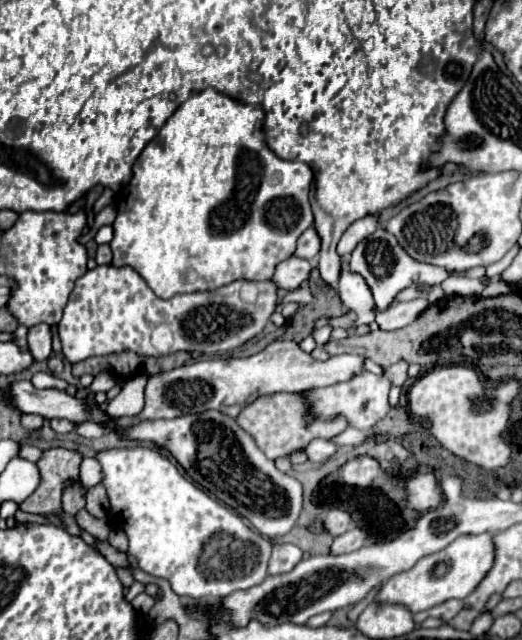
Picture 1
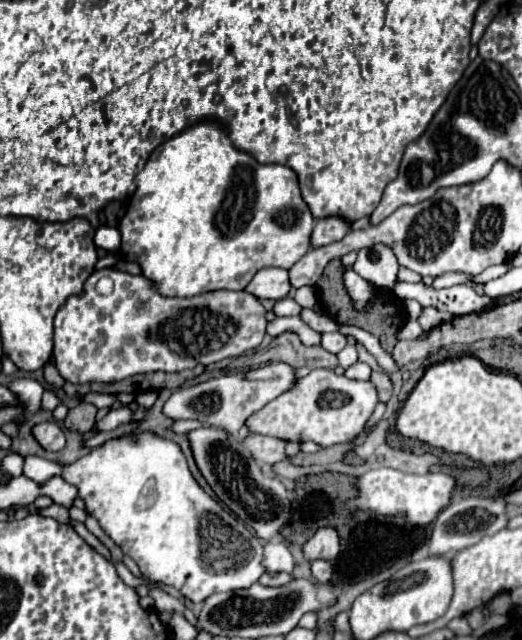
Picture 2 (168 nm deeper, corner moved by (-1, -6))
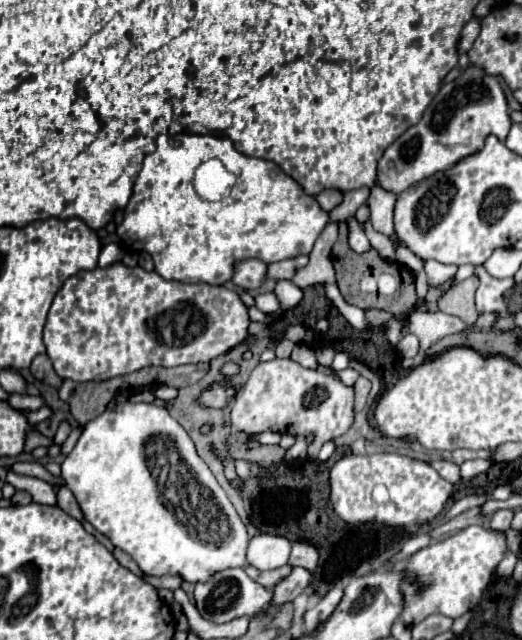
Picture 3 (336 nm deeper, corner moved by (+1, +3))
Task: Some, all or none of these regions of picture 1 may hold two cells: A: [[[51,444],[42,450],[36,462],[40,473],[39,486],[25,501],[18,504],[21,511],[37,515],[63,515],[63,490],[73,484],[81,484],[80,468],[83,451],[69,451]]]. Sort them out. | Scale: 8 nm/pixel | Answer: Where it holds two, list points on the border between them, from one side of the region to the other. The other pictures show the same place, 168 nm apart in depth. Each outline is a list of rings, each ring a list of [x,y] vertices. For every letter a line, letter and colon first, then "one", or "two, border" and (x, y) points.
A: one

